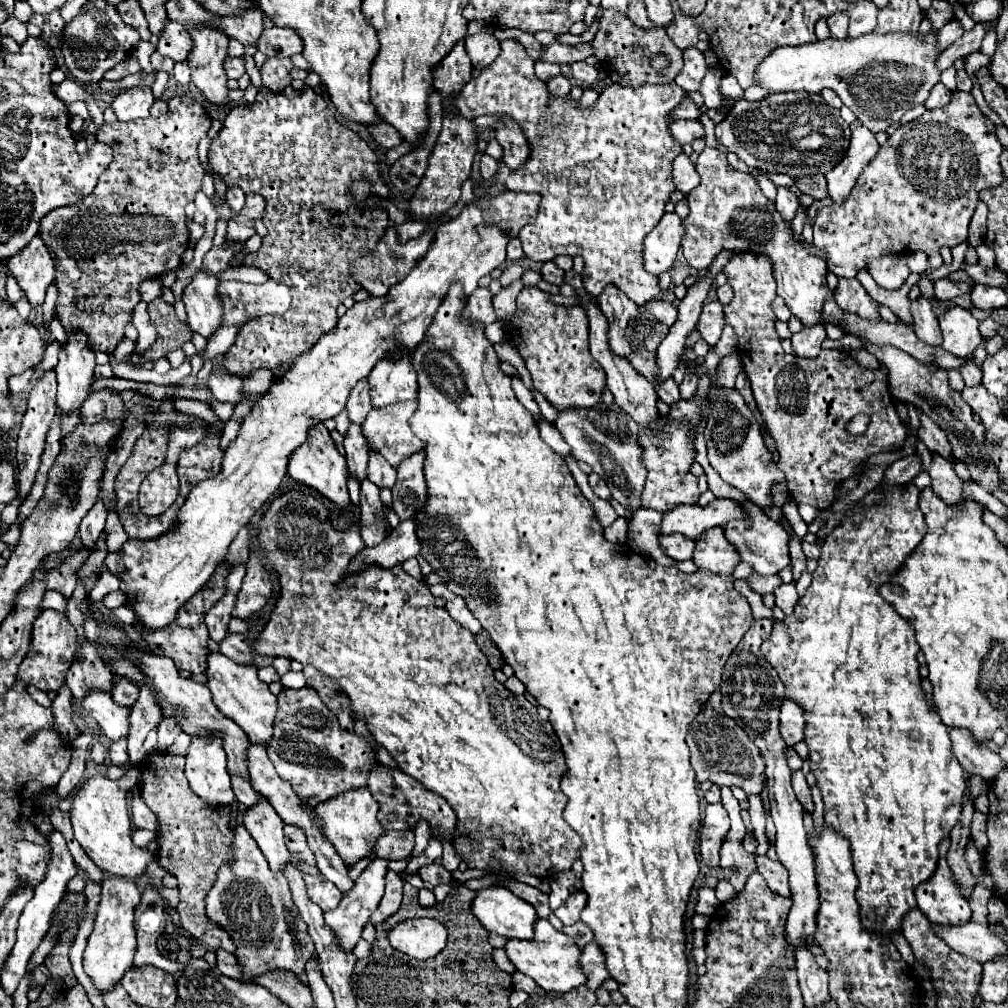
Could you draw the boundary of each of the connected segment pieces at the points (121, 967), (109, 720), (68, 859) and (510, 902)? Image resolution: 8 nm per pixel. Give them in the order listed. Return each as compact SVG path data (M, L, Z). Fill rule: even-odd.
M108 877L100 881L102 895L98 903L98 917L94 931L88 937L88 947L84 951L84 969L94 981L100 993L110 991L116 981L122 979L124 971L132 967L136 953L136 929L134 929L134 913L142 901L142 893L138 885L124 877Z
M98 689L88 691L86 697L80 699L86 713L100 725L104 735L110 741L118 741L120 737L128 735L128 709L116 705L108 693Z
M54 831L50 835L50 865L46 871L44 881L34 889L34 899L24 907L22 915L20 915L20 923L18 923L18 939L16 945L10 953L10 957L6 957L6 969L2 969L2 989L6 995L12 995L18 987L18 981L26 975L28 969L28 961L34 953L34 949L40 945L40 941L44 939L48 927L50 927L50 917L54 913L56 903L66 895L66 883L76 875L76 867L74 867L74 859L66 847L66 841L62 837L60 831Z
M492 885L476 891L472 913L488 931L516 939L530 939L532 925L538 919L530 903L516 897L502 885Z

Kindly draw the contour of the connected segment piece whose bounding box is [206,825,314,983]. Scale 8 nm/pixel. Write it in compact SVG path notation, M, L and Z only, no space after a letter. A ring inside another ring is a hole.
M234 827L234 865L218 871L218 879L212 891L206 897L206 913L208 917L222 925L236 943L236 957L244 969L246 979L254 979L268 969L286 969L296 973L300 981L306 983L304 963L314 955L314 943L306 931L306 923L300 919L298 909L292 901L288 881L283 876L274 875L262 857L260 847L246 831L246 827ZM290 910L296 921L296 935L300 941L300 949L294 949L292 937L294 931L288 927L284 912Z

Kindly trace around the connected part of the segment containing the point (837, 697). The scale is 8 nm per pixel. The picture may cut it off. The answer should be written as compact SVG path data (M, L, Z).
M908 483L908 485L882 485L884 491L890 491L890 499L878 503L876 507L864 509L864 511L856 511L852 517L846 517L838 529L834 529L824 545L822 545L822 553L820 553L820 561L816 571L812 573L812 585L806 589L804 597L800 597L798 605L794 607L794 613L784 617L784 621L776 621L772 635L762 643L760 651L762 655L768 659L768 663L776 669L780 681L786 687L786 697L800 703L800 707L804 709L804 719L806 719L806 729L804 729L804 741L810 749L810 767L812 773L816 775L816 783L824 795L824 815L826 815L826 823L832 825L836 831L846 833L846 837L852 843L852 859L854 859L854 871L858 875L858 889L856 889L856 899L860 903L860 917L862 917L862 925L866 925L872 933L878 933L880 937L892 939L892 933L900 933L902 929L902 919L904 915L916 907L916 897L914 897L914 889L928 881L938 865L938 849L940 843L950 837L952 827L956 825L956 821L960 819L960 811L962 811L962 793L966 789L966 777L968 773L962 769L962 765L958 763L958 759L954 757L952 749L950 749L950 737L948 737L948 729L946 725L942 725L942 721L938 721L938 717L934 717L934 713L930 713L930 697L926 697L922 683L920 683L920 673L918 673L918 643L914 639L914 629L912 625L900 615L896 613L896 609L886 603L880 595L878 595L878 585L890 581L890 573L894 573L902 563L904 557L914 549L914 545L918 545L926 533L926 523L922 517L922 511L918 509L918 489Z

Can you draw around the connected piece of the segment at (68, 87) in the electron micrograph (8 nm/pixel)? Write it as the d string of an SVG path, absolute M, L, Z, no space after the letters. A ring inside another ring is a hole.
M64 79L62 83L58 83L56 85L56 95L64 101L64 103L68 103L70 105L70 101L78 101L78 97L80 99L84 99L86 103L88 103L88 111L92 111L92 97L90 95L86 95L84 93L84 87L80 85L80 83L76 83L74 79Z

